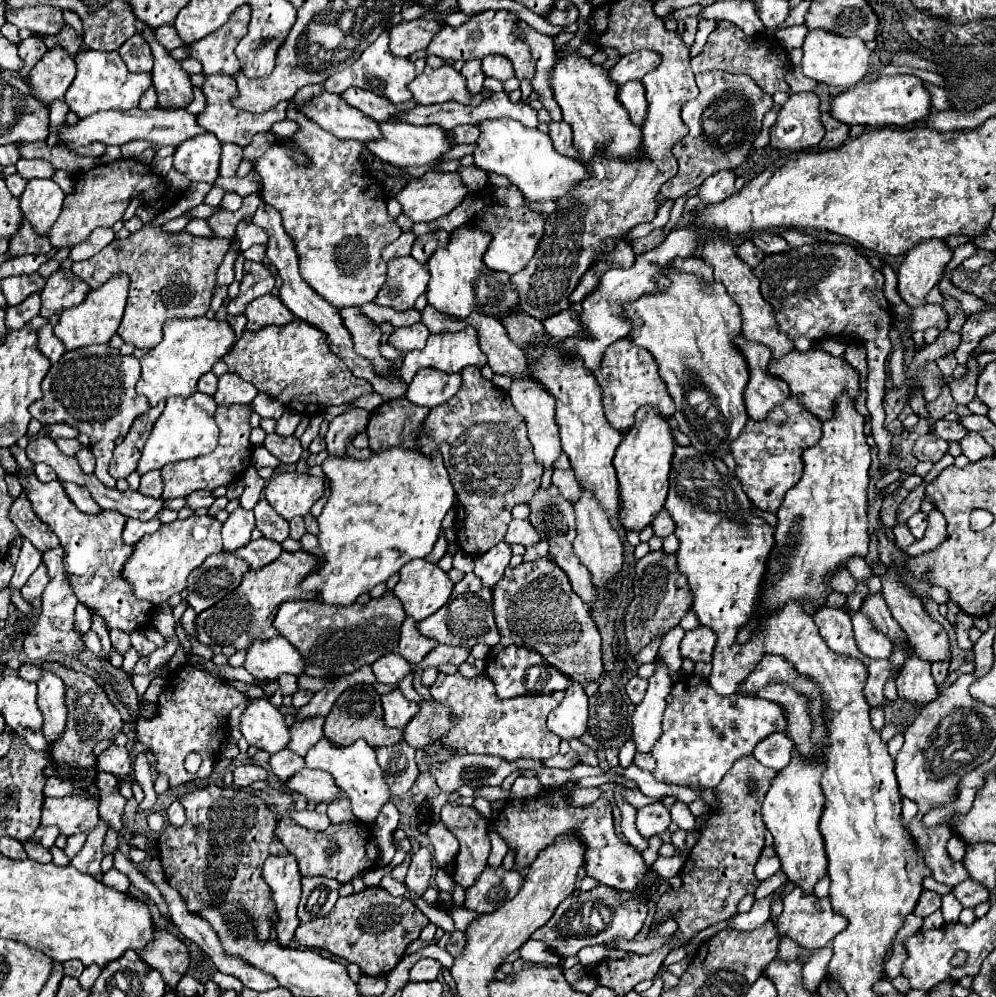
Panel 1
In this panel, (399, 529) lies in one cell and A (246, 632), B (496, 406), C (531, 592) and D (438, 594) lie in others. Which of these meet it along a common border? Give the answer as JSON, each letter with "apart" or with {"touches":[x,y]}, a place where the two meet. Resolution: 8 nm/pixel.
{"A":{"touches":[303,579]},"B":{"touches":[443,464]},"C":"apart","D":{"touches":[410,562]}}

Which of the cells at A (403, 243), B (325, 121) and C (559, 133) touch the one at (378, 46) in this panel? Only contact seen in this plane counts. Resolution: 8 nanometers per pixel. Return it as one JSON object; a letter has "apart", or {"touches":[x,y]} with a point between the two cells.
{"A":"apart","B":{"touches":[332,92]},"C":"apart"}

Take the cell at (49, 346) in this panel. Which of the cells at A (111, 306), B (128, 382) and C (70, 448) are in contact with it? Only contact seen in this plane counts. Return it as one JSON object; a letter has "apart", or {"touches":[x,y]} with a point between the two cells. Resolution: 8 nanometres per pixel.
{"A":{"touches":[56,336]},"B":{"touches":[59,360]},"C":"apart"}

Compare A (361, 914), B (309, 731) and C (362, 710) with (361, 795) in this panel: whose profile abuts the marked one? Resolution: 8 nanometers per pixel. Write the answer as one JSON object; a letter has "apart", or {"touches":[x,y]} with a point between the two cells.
{"A":"apart","B":{"touches":[312,746]},"C":{"touches":[349,744]}}

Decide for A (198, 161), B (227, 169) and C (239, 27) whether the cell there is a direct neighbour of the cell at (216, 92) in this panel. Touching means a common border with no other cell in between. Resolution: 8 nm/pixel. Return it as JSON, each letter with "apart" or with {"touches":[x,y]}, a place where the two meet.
{"A":{"touches":[215,136]},"B":{"touches":[234,143]},"C":{"touches":[220,73]}}

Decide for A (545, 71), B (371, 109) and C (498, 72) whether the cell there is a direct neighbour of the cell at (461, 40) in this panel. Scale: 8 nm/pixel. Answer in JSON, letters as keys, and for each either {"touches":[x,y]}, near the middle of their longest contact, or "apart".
{"A":{"touches":[528,48]},"B":"apart","C":{"touches":[504,57]}}

